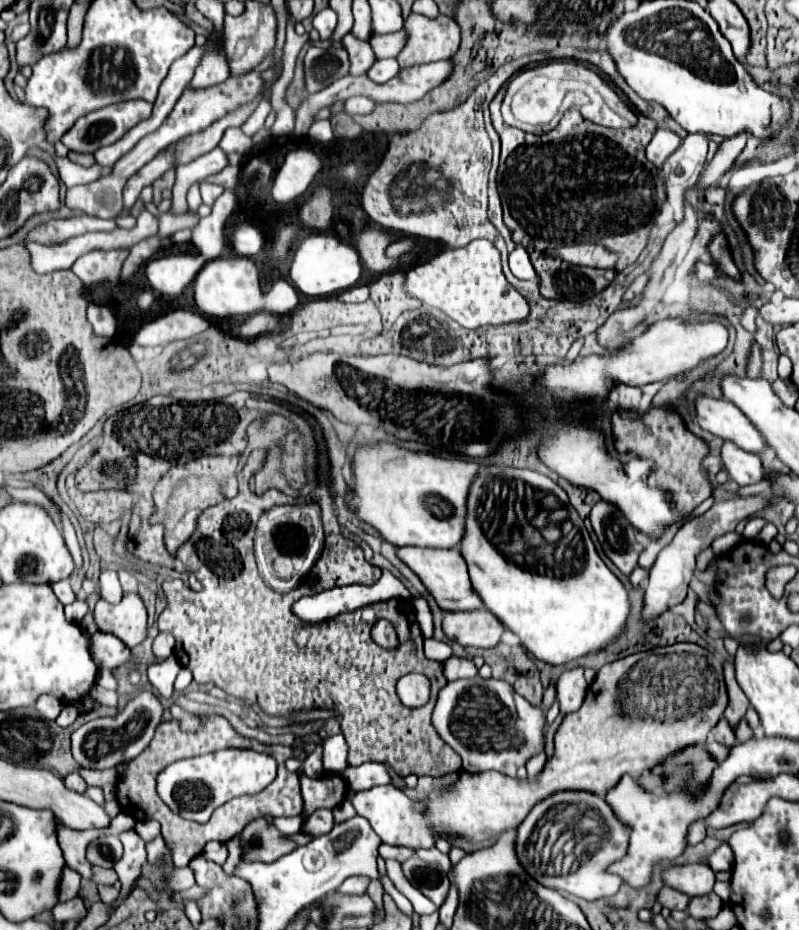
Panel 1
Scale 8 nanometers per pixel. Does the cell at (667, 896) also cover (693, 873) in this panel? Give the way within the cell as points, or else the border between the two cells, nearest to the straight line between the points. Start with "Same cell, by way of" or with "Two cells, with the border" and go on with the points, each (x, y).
Two cells, with the border (665, 885), (671, 886), (672, 888), (675, 888), (676, 890), (679, 890), (680, 892), (683, 892), (684, 894), (687, 894), (691, 897)

